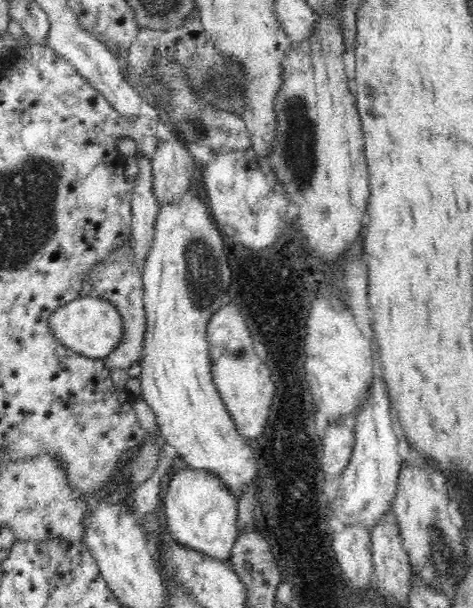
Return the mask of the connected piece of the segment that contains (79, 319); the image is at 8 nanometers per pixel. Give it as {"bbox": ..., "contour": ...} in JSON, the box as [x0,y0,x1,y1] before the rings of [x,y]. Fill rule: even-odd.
{"bbox":[48,297,123,359],"contour":[[[82,297],[59,306],[48,319],[52,336],[74,354],[105,359],[123,337],[122,317],[116,306],[102,298]]]}

